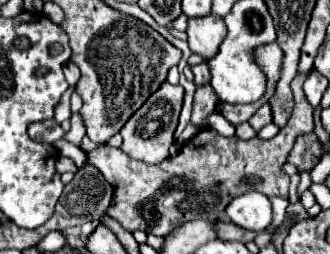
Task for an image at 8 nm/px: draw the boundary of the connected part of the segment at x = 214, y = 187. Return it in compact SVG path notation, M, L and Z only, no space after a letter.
M307 73L297 75L291 83L295 109L289 125L269 141L263 141L259 137L243 141L237 137L223 137L213 129L205 129L199 131L191 141L187 141L175 157L169 157L159 165L135 161L121 149L109 145L99 145L97 149L93 149L87 155L87 163L97 167L97 171L101 171L101 175L115 189L117 203L109 207L107 213L131 233L141 229L157 237L167 237L175 227L191 219L217 219L219 215L223 215L231 199L247 191L259 191L267 197L287 197L289 175L285 175L283 165L295 137L313 131L313 107L307 103L301 89L305 77Z

